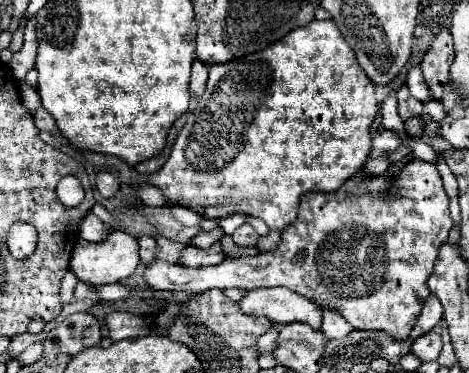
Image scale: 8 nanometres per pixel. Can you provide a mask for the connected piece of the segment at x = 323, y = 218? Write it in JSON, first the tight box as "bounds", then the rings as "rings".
{"bounds":[143,159,453,339],"rings":[[[415,159],[411,163],[407,163],[403,169],[395,171],[395,173],[383,173],[383,175],[367,175],[365,171],[359,171],[355,177],[351,177],[339,191],[335,193],[305,193],[301,197],[299,203],[299,215],[295,219],[295,225],[289,225],[287,229],[281,231],[281,237],[285,237],[285,247],[277,249],[273,253],[265,253],[265,255],[255,255],[255,257],[241,257],[241,259],[225,259],[223,263],[215,265],[215,267],[203,267],[203,269],[189,269],[183,267],[179,263],[167,263],[163,259],[155,259],[149,263],[149,267],[145,269],[143,277],[147,281],[149,287],[153,289],[169,289],[169,291],[189,291],[189,293],[205,293],[209,289],[229,289],[229,287],[237,287],[241,291],[251,291],[251,289],[259,289],[259,287],[287,287],[307,299],[311,299],[317,305],[327,305],[333,307],[337,313],[341,313],[355,329],[363,329],[363,331],[385,331],[387,335],[395,337],[395,339],[407,339],[411,333],[411,327],[415,325],[415,319],[419,317],[419,311],[423,307],[423,301],[427,299],[427,295],[431,293],[427,287],[427,279],[433,271],[433,263],[437,259],[437,251],[439,247],[447,241],[449,229],[453,227],[453,221],[449,217],[449,197],[443,189],[443,181],[441,175],[437,171],[435,165],[425,163],[421,159]]]}

